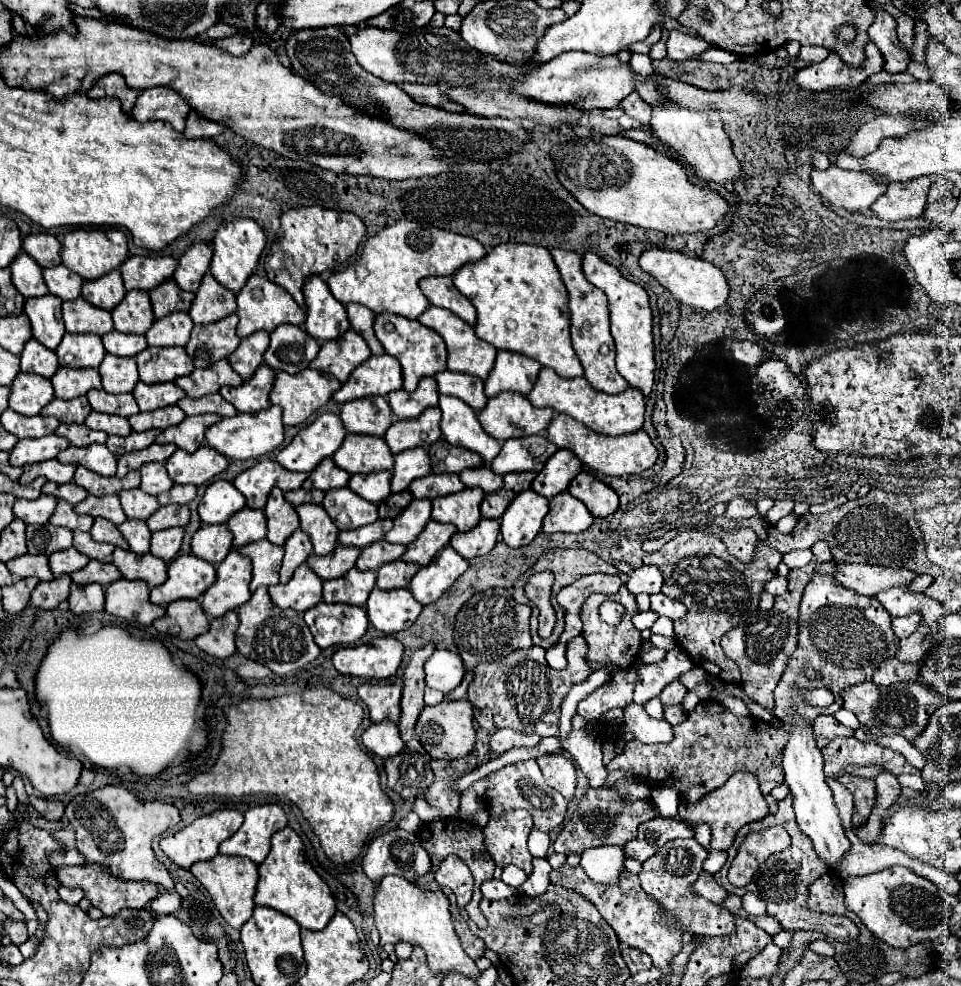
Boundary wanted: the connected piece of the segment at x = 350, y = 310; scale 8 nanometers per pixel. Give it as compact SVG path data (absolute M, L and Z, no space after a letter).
M347 303L345 305L347 309L347 315L349 315L349 323L351 327L367 341L369 349L373 355L383 355L383 345L379 343L379 339L375 337L373 333L373 319L375 319L375 313L371 313L367 307L359 305L359 303Z

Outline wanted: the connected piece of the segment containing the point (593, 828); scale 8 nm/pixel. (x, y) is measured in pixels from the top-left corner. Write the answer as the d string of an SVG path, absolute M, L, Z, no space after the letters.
M611 787L607 789L589 789L583 799L579 801L577 811L573 813L571 821L561 829L557 835L553 847L557 853L583 853L589 847L601 847L601 845L625 845L627 841L633 841L637 835L637 827L643 821L649 821L657 817L659 811L653 803L653 799L635 799L627 801L619 797L619 793Z

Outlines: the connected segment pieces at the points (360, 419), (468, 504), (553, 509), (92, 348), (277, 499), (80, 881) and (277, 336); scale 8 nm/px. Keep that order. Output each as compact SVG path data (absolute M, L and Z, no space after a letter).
M385 397L355 399L341 405L341 421L349 433L367 433L383 437L393 423L393 413Z
M465 487L455 495L433 499L431 517L441 523L453 523L459 531L469 531L481 521L479 505L483 501L483 491L479 487Z
M569 491L555 495L549 503L549 513L543 519L545 533L581 533L589 529L593 523L593 515L587 507L575 499Z
M65 333L55 349L61 367L93 367L97 369L105 357L105 347L99 335Z
M279 487L271 489L267 505L263 509L267 517L267 539L273 545L283 545L285 539L299 529L299 519L295 507L285 501L283 491Z
M73 865L73 867L59 867L57 879L63 887L69 889L83 889L85 897L91 901L93 907L101 909L103 915L113 917L117 915L123 907L131 909L143 909L147 903L151 903L159 895L159 887L151 881L125 881L125 879L115 879L107 869L99 865Z
M279 325L271 333L271 345L263 359L275 371L287 371L291 375L309 367L319 353L319 343L297 325Z

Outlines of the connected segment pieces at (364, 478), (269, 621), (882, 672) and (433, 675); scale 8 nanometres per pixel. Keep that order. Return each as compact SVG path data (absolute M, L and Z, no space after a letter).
M373 471L367 475L359 473L359 475L351 475L349 489L361 495L363 499L379 505L391 493L389 481L391 481L391 471Z
M259 587L251 599L237 609L237 613L241 621L237 629L237 651L261 665L267 665L273 673L287 675L311 663L321 653L309 627L303 623L303 617L293 609L279 609L273 605L267 587Z
M891 657L879 669L875 669L873 683L891 685L891 683L899 683L899 681L915 681L917 675L919 675L919 665L903 663L897 657Z
M435 649L435 653L425 663L425 683L431 689L449 693L453 691L465 673L461 657L447 649Z

